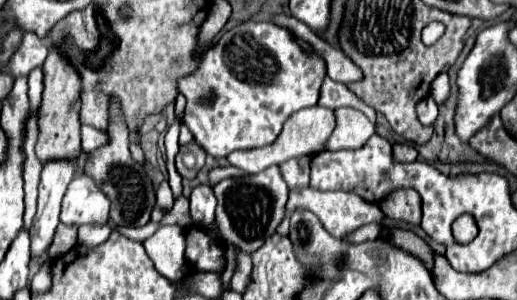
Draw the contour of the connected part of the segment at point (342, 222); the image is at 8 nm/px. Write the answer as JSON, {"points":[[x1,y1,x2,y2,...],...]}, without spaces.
{"points":[[312,187,306,189,294,189,288,197,286,210,288,216,296,209,310,209,320,223,324,225,324,229,336,237,336,239,346,239,350,233,354,233,358,227,364,227,368,223,382,223,384,213,374,205,374,203,366,203,364,199,360,199,356,193,348,193,348,191,316,191]]}

